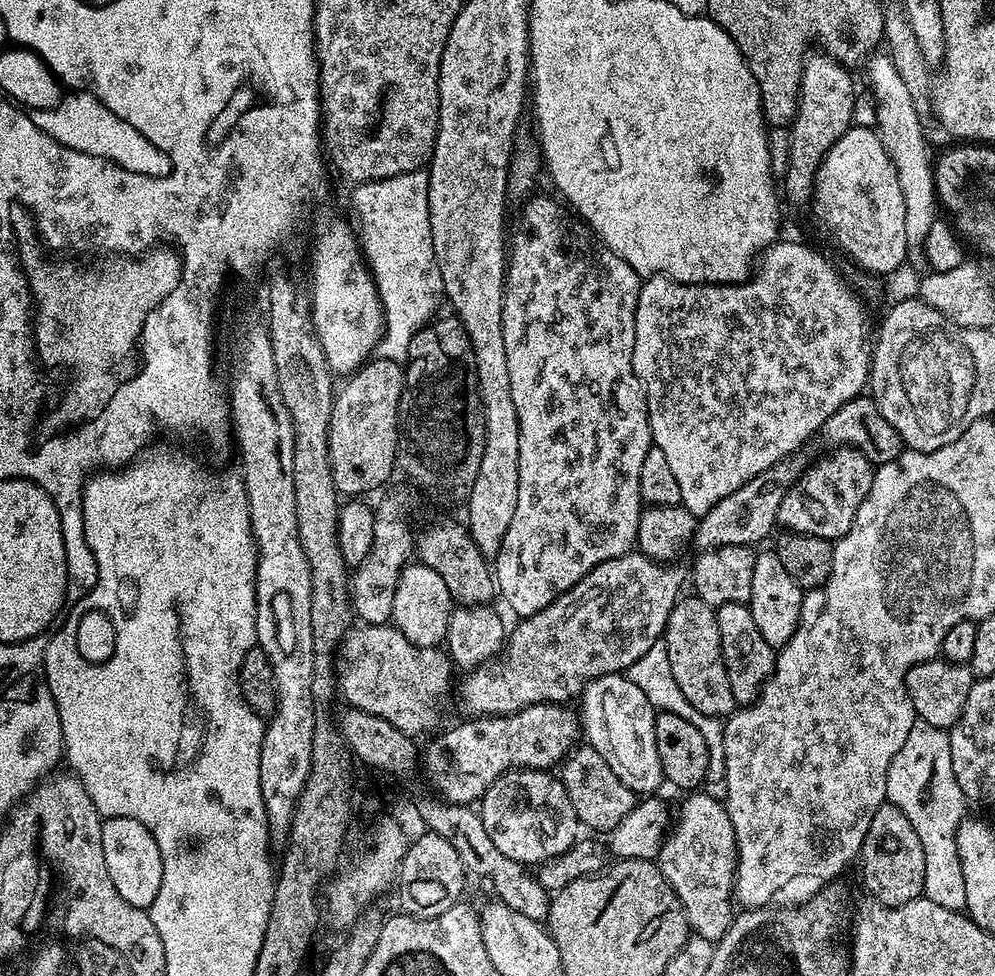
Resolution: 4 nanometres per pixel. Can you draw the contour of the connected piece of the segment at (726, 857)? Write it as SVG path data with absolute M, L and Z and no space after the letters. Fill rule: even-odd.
M696 790L680 804L674 823L660 845L658 867L680 900L693 933L713 942L721 940L734 919L736 839L728 810L719 799Z

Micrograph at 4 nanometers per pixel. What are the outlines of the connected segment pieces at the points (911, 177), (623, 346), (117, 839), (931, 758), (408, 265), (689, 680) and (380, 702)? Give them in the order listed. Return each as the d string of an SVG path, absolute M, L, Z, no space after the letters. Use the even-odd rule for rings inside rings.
M882 106L876 109L876 123L874 130L890 157L895 172L898 174L899 186L902 188L903 204L906 206L906 240L909 251L918 252L923 249L929 226L937 219L938 202L936 198L936 180L934 169L934 151L932 152L922 130L922 118L913 106Z
M536 194L523 205L525 208L520 212L520 221L517 222L516 229L513 232L511 229L510 232L510 255L507 257L507 271L504 274L502 333L505 338L506 364L509 366L509 386L506 392L513 396L518 418L518 496L514 518L511 519L501 548L494 557L494 579L499 599L504 599L509 610L517 612L517 617L520 618L538 614L602 562L633 551L642 511L638 474L642 474L642 461L646 458L646 450L654 446L644 388L634 374L632 365L634 322L642 278L625 260L618 258L614 250L600 243L596 233L579 216L569 211L559 199L556 200Z
M129 816L107 817L102 823L102 850L118 894L134 906L149 908L158 894L158 886L162 886L162 854L158 854L158 842L154 842L150 830Z
M917 722L906 734L906 742L902 742L902 750L894 754L886 774L887 803L898 806L906 818L910 818L910 826L914 826L914 834L918 834L918 842L922 842L922 854L926 854L926 878L924 879L924 897L930 902L938 902L938 906L946 906L946 910L955 912L967 909L966 882L962 878L962 864L958 858L956 831L966 818L966 801L958 786L958 778L954 778L954 766L950 762L950 742L948 732L923 722Z
M421 170L418 172L403 172L394 178L382 178L381 180L368 180L365 184L355 185L352 191L352 208L356 211L356 220L360 223L358 227L358 243L362 249L362 255L372 273L372 278L376 282L376 289L380 295L380 305L384 308L384 330L382 339L378 345L378 356L382 360L395 360L404 362L408 359L408 351L410 350L410 342L414 338L414 334L418 334L418 330L422 330L424 325L429 323L437 315L436 307L445 299L443 290L442 276L438 270L438 264L435 261L434 245L431 241L431 228L428 225L428 208L427 208L427 192L428 192L428 173Z
M695 594L681 595L670 610L662 642L668 647L670 674L674 674L678 690L686 694L686 702L690 702L694 710L717 718L727 718L737 711L734 693L730 691L730 678L726 678L726 666L722 662L716 609Z
M369 624L356 626L349 631L342 641L344 652L344 665L338 668L338 688L345 696L347 703L358 710L368 711L370 714L384 718L393 723L405 735L416 738L419 732L431 733L436 719L440 716L440 707L448 696L448 691L453 691L452 672L454 665L448 658L447 651L439 647L423 648L414 646L414 642L407 640L395 626L388 624Z

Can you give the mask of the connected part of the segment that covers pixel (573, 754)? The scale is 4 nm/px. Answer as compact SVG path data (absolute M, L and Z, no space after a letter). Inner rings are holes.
M587 742L573 748L564 757L558 779L570 798L570 806L574 806L577 821L596 832L611 833L612 828L618 826L618 822L622 822L622 818L626 818L626 814L630 814L630 810L634 810L638 803L637 793L631 792L621 782L618 774L606 766L606 758L602 758L602 754L598 754L598 750L594 750Z

